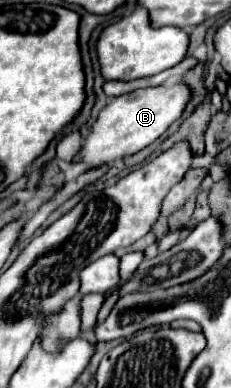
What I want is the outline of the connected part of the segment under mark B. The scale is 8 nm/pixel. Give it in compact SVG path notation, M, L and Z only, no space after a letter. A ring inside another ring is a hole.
M176 82L172 86L140 88L130 94L118 96L100 112L80 152L80 162L86 162L88 166L100 166L110 164L116 158L140 152L142 148L150 146L156 138L160 138L170 128L170 124L182 116L190 100L192 88L186 82Z

